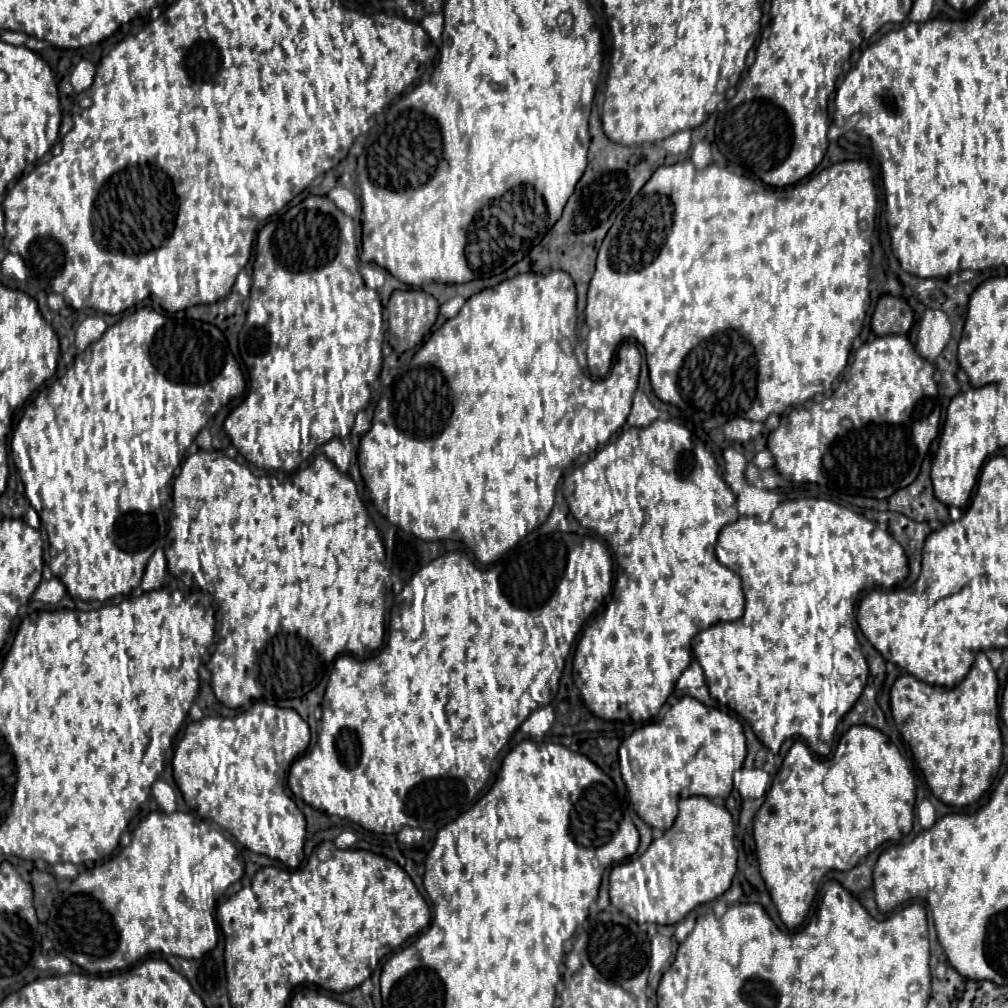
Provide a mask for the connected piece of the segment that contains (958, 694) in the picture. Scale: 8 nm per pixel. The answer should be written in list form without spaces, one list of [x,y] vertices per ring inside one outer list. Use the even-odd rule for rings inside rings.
[[[978,652],[976,662],[968,676],[954,688],[940,688],[930,686],[926,682],[916,680],[914,676],[906,674],[900,676],[890,692],[890,706],[894,722],[902,734],[902,738],[908,742],[912,756],[920,770],[924,772],[924,778],[932,790],[932,794],[956,808],[970,806],[982,798],[984,792],[990,790],[992,782],[998,776],[1000,764],[1002,764],[1002,738],[1000,738],[1000,726],[998,726],[998,680],[996,672],[990,666],[984,652]]]

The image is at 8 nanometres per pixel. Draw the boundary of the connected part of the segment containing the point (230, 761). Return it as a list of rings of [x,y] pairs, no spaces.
[[[256,702],[250,710],[234,718],[202,718],[186,726],[182,742],[174,752],[174,780],[194,814],[216,822],[222,830],[230,832],[242,846],[256,854],[270,856],[284,862],[288,868],[298,868],[304,860],[306,822],[294,800],[286,794],[286,776],[294,760],[306,752],[310,744],[310,728],[296,710],[278,708]]]

